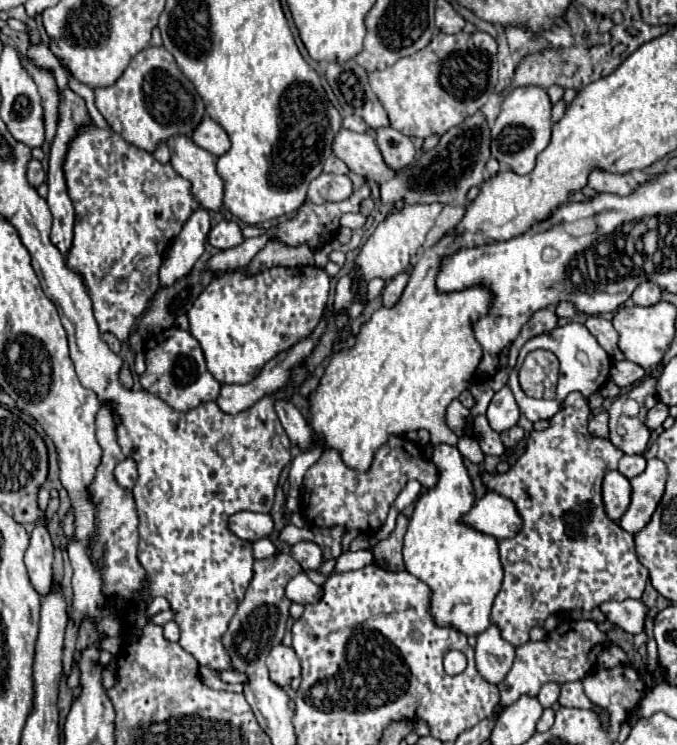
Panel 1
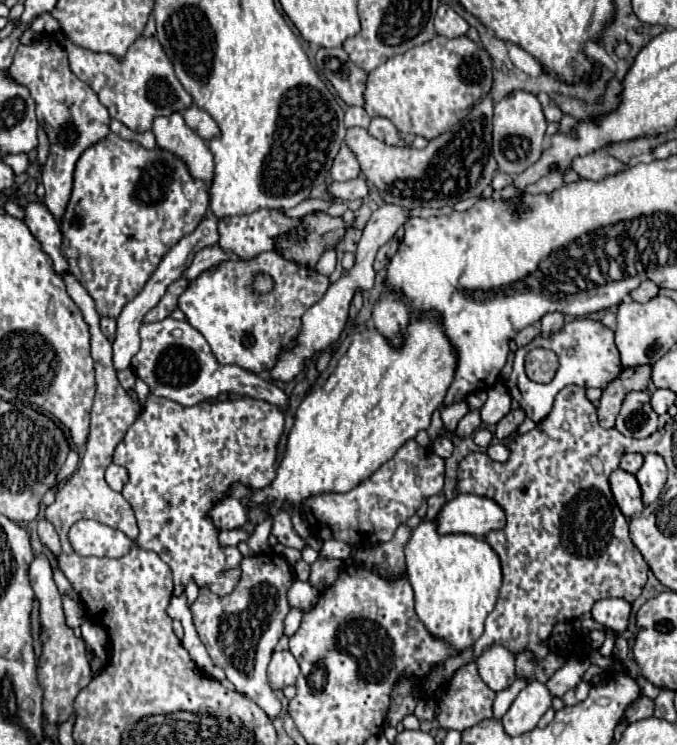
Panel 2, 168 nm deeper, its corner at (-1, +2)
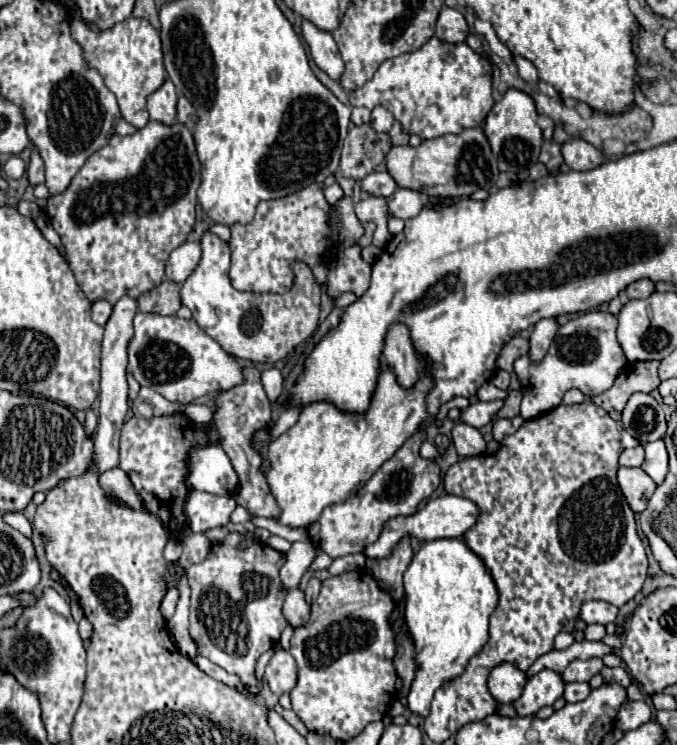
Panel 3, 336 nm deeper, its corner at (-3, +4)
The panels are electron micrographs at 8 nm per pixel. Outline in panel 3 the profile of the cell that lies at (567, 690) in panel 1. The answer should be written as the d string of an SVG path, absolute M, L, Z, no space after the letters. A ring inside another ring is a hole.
M566 683L566 689L564 689L564 699L568 703L578 703L582 699L586 699L590 695L590 685L588 683Z

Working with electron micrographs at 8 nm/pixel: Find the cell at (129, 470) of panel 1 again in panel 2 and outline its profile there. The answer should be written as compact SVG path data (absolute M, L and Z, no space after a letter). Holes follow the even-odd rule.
M112 463L112 465L106 469L106 483L108 483L114 491L122 491L122 487L126 485L126 469Z

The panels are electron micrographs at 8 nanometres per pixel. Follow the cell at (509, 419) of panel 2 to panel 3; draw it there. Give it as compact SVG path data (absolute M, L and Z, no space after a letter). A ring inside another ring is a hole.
M510 391L508 397L504 399L504 407L498 411L498 417L500 419L512 419L512 417L520 415L520 401L522 401L522 393Z

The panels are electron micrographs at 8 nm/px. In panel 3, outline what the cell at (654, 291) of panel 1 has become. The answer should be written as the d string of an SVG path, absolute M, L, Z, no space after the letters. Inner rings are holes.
M640 279L640 281L626 287L628 299L646 299L652 293L654 293L654 283L650 279Z

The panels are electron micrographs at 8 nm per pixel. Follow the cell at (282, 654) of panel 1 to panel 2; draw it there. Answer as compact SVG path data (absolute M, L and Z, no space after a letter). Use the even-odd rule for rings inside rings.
M278 651L272 655L268 665L268 681L272 689L284 689L296 683L300 667L290 651Z

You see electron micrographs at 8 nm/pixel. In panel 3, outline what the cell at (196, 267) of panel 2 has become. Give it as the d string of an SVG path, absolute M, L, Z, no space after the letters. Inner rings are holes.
M200 241L184 243L170 253L166 277L176 283L184 283L184 279L188 279L188 275L196 269L196 263L200 263Z

